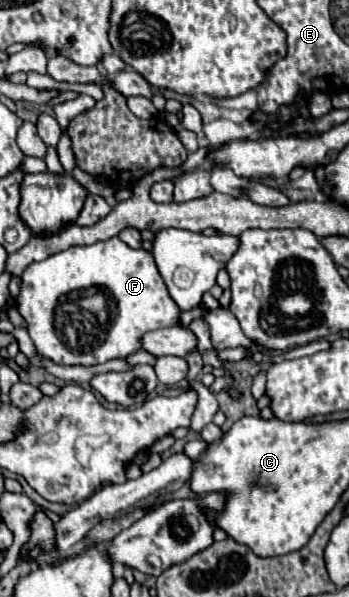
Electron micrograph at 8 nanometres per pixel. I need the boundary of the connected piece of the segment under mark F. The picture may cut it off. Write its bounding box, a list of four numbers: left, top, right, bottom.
[16,237,182,365]

